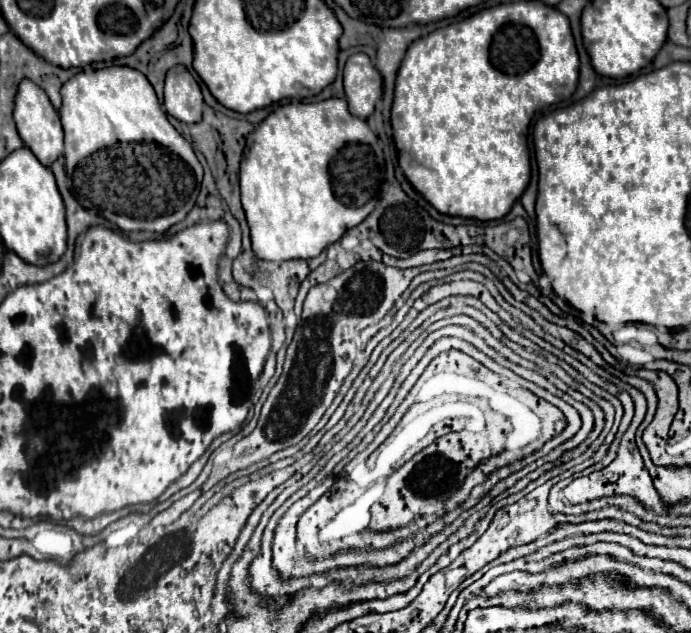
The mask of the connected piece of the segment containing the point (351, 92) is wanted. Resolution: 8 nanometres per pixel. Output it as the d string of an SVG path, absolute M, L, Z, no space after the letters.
M362 52L352 54L344 66L344 92L350 112L368 118L382 96L382 76Z

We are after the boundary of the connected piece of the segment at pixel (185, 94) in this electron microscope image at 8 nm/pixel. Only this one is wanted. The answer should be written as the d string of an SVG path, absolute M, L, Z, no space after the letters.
M174 66L166 74L164 84L164 108L176 120L186 124L200 122L202 118L202 92L198 82L184 66Z

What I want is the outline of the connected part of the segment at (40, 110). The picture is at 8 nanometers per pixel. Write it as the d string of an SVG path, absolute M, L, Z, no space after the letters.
M24 78L18 84L18 92L16 92L16 98L14 98L14 122L16 122L18 134L24 140L24 144L34 152L34 156L44 166L50 166L62 154L62 150L64 150L64 128L60 124L60 116L54 110L52 102L48 100L46 92L28 78Z

